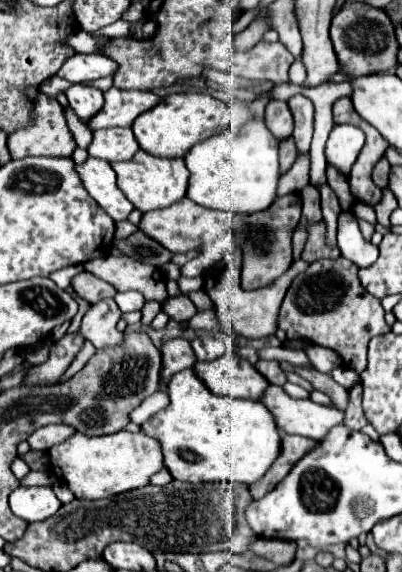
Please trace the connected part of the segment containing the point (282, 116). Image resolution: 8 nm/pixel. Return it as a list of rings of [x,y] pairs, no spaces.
[[[268,102],[266,104],[266,126],[280,142],[282,142],[282,138],[292,136],[294,120],[292,120],[292,114],[290,114],[286,102]]]

